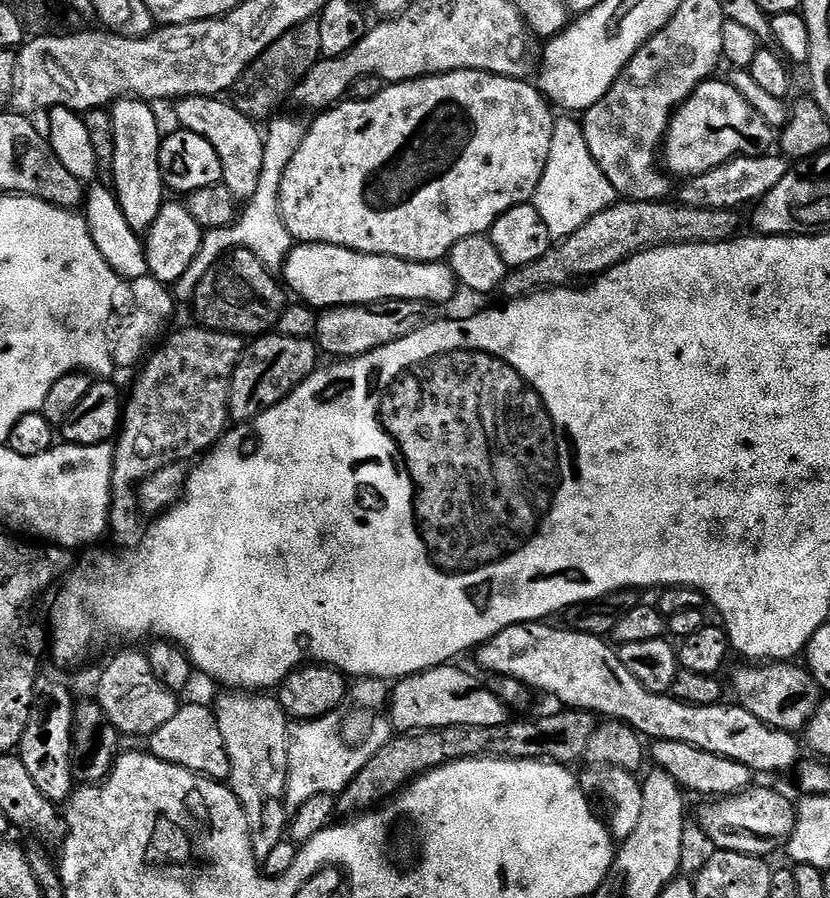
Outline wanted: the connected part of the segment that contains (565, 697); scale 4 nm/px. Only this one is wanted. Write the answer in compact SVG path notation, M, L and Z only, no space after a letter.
M552 622L512 624L475 649L474 657L476 656L477 662L485 668L485 673L509 676L522 681L537 693L545 692L548 696L557 696L564 703L561 705L565 709L595 712L600 718L621 720L623 724L629 724L635 732L639 732L641 737L649 741L686 742L690 746L698 746L698 750L710 750L710 754L742 762L756 774L788 771L791 773L801 763L800 744L796 741L799 739L793 733L783 732L758 722L754 714L732 702L694 705L678 700L671 694L646 690L646 686L642 686L642 682L638 682L638 678L634 678L634 674L630 674L630 670L622 666L619 651L607 639L591 636L585 632L573 632L567 626L559 627L555 628Z

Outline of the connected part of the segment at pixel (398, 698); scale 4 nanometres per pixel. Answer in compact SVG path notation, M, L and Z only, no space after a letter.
M456 666L428 668L424 672L415 672L412 676L405 676L395 681L390 692L390 715L393 729L397 733L431 732L433 728L446 726L502 726L508 723L510 709L481 681L479 684L470 673L452 667Z

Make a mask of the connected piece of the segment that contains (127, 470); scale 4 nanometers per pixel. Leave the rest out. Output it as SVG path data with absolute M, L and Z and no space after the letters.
M193 326L174 333L147 357L132 397L123 405L122 423L114 440L112 487L117 493L131 484L139 485L162 466L207 453L224 435L230 424L230 382L245 347L239 336Z

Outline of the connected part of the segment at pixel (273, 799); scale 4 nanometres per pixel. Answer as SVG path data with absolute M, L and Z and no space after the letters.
M224 690L221 693L221 696L216 700L216 704L214 703L214 711L218 722L218 730L222 730L222 742L226 744L226 754L230 758L230 774L226 783L232 789L232 793L238 798L238 802L244 811L242 820L246 825L246 838L252 844L252 853L256 856L257 861L263 862L270 854L270 850L274 850L274 846L278 846L278 842L285 839L286 829L290 823L290 809L286 803L288 798L288 746L290 743L288 739L288 725L290 718L282 710L280 701L275 695L257 694L252 690Z

